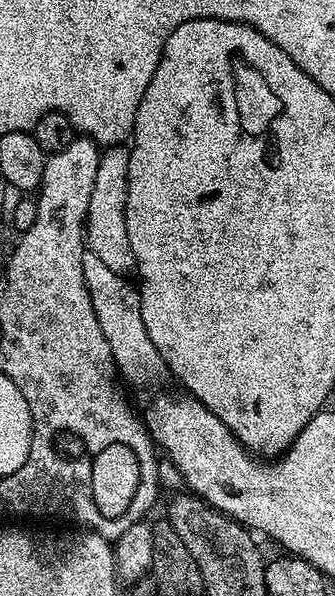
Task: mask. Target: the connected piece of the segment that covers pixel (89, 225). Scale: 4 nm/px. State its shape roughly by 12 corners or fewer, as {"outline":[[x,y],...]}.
{"outline":[[108,146],[85,216],[88,252],[122,275],[127,239],[129,149]]}

